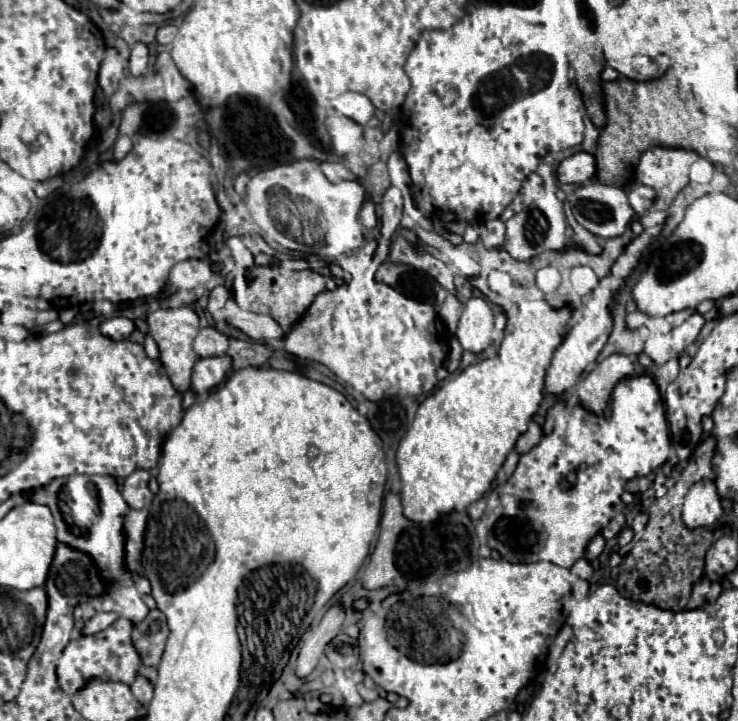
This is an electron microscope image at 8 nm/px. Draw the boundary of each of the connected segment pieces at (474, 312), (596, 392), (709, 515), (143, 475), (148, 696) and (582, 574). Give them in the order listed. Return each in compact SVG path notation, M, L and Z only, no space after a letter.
M482 297L466 299L464 311L462 311L462 317L460 317L458 329L456 329L456 337L458 337L460 345L466 351L480 353L492 341L492 337L490 337L492 327L494 327L494 317L492 317L492 309L490 309L488 301Z
M610 355L604 361L596 365L594 371L588 373L588 377L578 385L578 395L580 395L580 405L584 405L588 411L602 415L602 411L608 405L610 393L614 385L630 377L634 373L634 363L628 355Z
M712 481L690 487L682 507L682 521L686 527L712 527L722 517L722 513L722 499Z
M138 469L122 485L122 497L130 509L144 509L152 503L152 491L148 489L148 473Z
M138 679L136 683L134 683L134 695L136 695L136 699L142 703L142 705L148 705L150 701L152 701L152 693L154 693L154 689L152 689L152 683L150 681L146 681L146 679Z
M576 561L572 565L572 575L576 575L578 579L590 579L592 577L592 565L588 561Z

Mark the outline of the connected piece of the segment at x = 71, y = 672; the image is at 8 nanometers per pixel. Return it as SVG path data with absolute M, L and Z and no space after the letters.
M120 617L114 625L110 625L104 633L100 635L82 635L64 649L60 661L58 661L58 683L62 691L72 697L76 691L84 689L92 679L102 679L102 681L120 681L126 685L132 685L132 681L138 677L138 669L142 665L140 653L136 651L132 643L132 623L124 617Z

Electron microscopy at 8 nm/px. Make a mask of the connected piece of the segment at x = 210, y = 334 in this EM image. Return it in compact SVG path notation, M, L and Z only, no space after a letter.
M204 327L194 341L194 351L198 353L198 357L224 355L228 351L228 341L228 335L218 331L216 327Z

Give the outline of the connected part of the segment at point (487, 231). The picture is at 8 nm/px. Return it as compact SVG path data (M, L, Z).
M500 219L486 221L486 223L480 227L480 239L484 241L484 245L486 245L488 249L502 247L502 245L504 245L504 237L506 237L506 225L504 225Z

